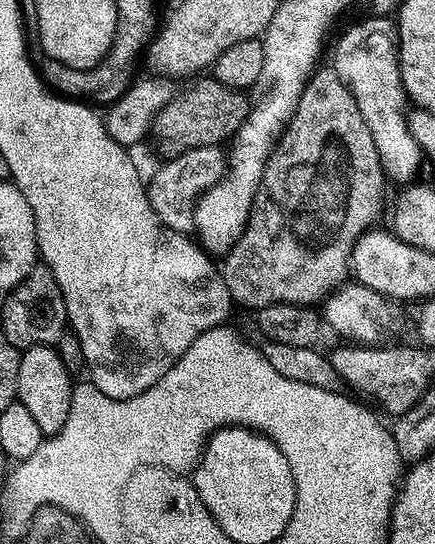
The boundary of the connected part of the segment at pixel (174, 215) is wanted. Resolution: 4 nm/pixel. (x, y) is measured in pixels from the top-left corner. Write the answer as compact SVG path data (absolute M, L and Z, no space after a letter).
M208 146L178 154L165 160L154 172L153 179L148 179L149 203L151 208L155 208L155 216L159 216L164 226L180 234L194 233L193 214L196 212L198 199L226 177L227 162L225 164L223 151L221 146Z

